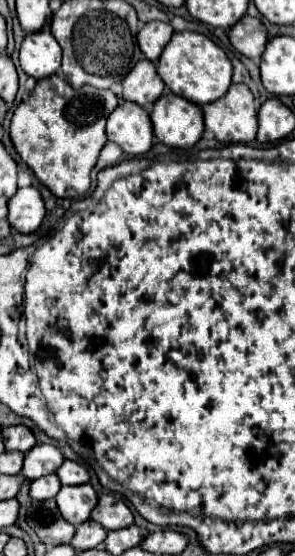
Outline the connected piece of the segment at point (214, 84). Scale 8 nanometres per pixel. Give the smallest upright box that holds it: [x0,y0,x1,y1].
[157,30,233,104]

